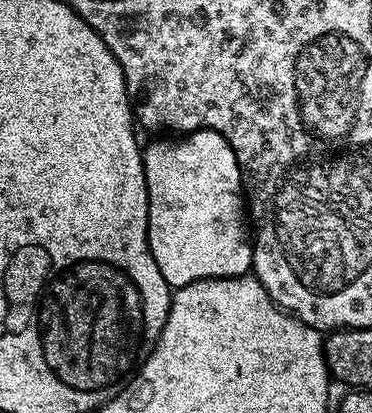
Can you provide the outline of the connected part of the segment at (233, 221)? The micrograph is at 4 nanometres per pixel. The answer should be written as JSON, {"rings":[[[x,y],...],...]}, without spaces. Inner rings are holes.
{"rings":[[[195,130],[186,133],[184,136],[165,136],[162,138],[165,138],[162,142],[153,142],[149,147],[146,145],[143,150],[143,157],[145,159],[145,183],[147,184],[147,196],[149,197],[149,251],[155,260],[155,264],[159,264],[159,272],[163,272],[163,280],[167,280],[170,288],[180,288],[192,282],[237,280],[248,275],[253,269],[253,243],[250,231],[245,231],[247,202],[243,197],[241,169],[231,144],[219,132],[214,130]]]}

